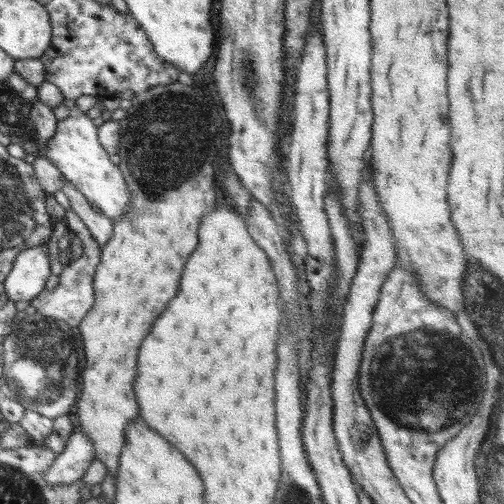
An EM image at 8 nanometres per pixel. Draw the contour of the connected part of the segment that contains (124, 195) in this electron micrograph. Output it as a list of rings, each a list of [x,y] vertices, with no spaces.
[[[73,111],[70,116],[64,118],[61,122],[58,121],[54,135],[45,143],[40,156],[50,160],[51,164],[63,177],[78,189],[86,199],[98,206],[108,218],[112,220],[124,218],[124,213],[128,211],[128,203],[130,203],[130,190],[126,187],[117,166],[110,161],[109,155],[102,149],[97,138],[97,127],[94,125],[92,118],[88,118],[88,116],[78,111]]]

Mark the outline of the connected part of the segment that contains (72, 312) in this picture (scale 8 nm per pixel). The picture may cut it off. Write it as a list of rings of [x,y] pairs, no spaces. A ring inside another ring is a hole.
[[[72,208],[66,211],[64,221],[68,224],[68,228],[70,228],[68,232],[83,243],[82,257],[65,265],[62,273],[59,275],[59,283],[53,290],[45,288],[38,296],[30,301],[40,316],[58,318],[66,321],[72,327],[78,327],[95,301],[92,280],[96,272],[96,267],[101,261],[102,250],[97,244],[97,241],[91,236],[86,224],[82,222],[80,216]]]

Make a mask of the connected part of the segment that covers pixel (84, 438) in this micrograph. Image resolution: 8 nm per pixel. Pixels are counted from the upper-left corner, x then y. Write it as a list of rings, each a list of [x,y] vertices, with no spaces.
[[[82,426],[72,431],[64,451],[56,456],[52,466],[44,472],[44,479],[52,485],[80,481],[94,459],[94,443]]]

